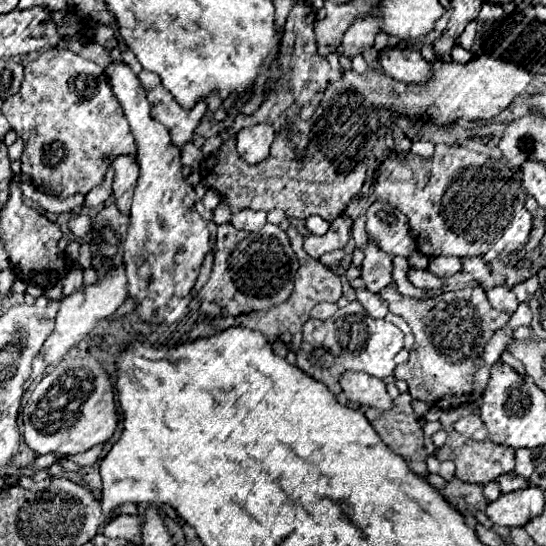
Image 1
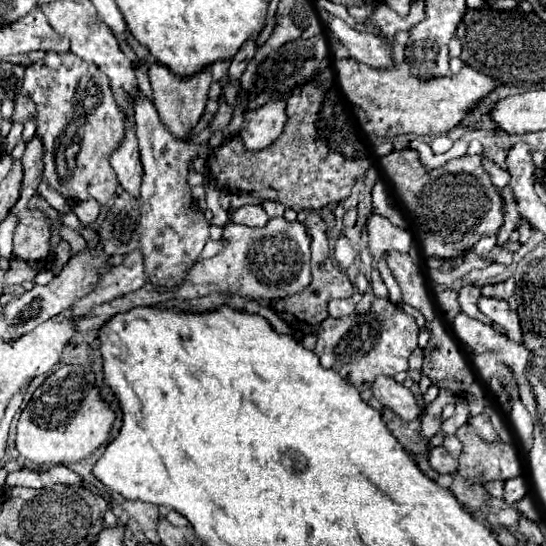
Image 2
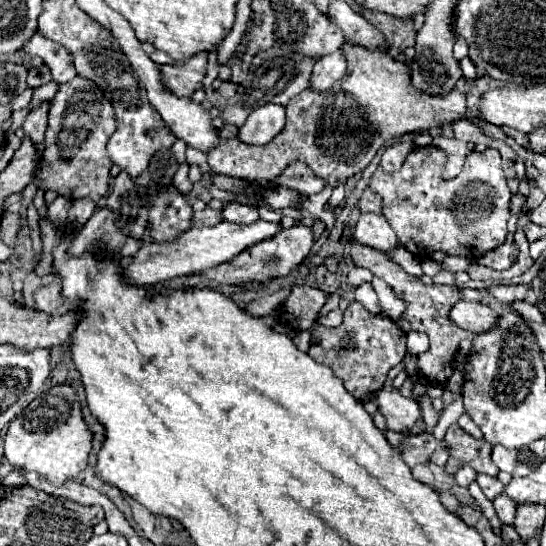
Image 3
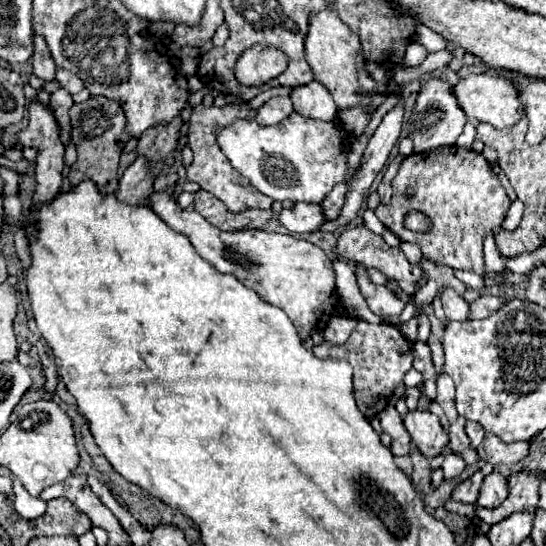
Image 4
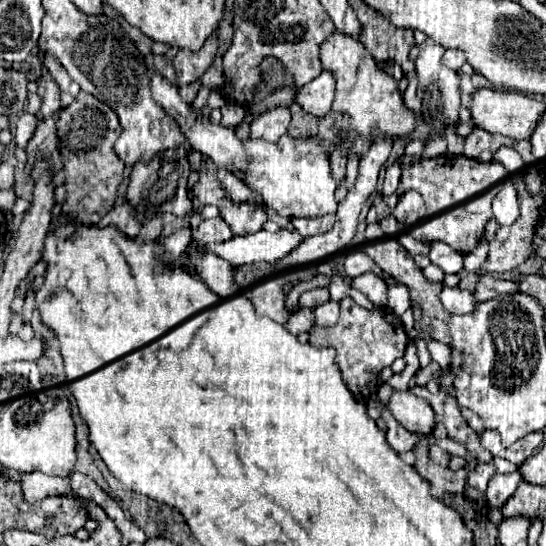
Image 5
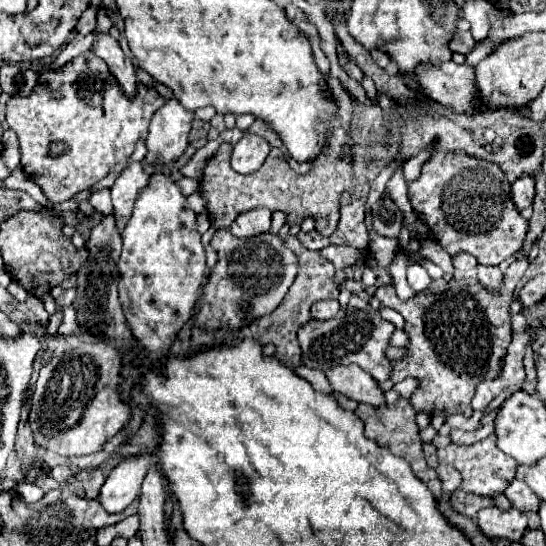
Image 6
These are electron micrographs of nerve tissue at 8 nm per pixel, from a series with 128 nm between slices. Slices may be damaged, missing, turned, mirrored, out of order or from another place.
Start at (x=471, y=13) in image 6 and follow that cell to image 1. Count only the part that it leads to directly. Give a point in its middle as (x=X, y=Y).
(x=469, y=36)

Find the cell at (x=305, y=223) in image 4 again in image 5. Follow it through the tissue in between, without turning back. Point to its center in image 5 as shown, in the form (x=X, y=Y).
(x=262, y=247)

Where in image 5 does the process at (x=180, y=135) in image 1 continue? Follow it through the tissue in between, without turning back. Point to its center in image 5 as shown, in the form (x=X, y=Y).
(x=189, y=67)

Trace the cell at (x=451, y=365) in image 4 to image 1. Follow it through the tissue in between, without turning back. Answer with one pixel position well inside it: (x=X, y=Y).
(x=517, y=413)

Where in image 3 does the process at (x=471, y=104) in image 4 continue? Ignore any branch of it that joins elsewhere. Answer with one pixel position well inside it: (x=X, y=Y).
(x=542, y=105)

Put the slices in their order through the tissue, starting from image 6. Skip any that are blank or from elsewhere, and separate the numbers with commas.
6, 1, 2, 3, 5, 4

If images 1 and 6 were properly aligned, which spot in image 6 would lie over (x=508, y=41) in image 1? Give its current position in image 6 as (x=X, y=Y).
(x=512, y=41)

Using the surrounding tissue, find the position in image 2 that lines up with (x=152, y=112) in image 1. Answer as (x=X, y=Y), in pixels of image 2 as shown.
(x=155, y=110)

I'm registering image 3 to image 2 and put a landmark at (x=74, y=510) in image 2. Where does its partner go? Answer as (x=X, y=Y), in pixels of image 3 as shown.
(x=70, y=514)

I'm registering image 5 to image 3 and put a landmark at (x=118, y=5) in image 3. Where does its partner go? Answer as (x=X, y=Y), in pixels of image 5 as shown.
(x=120, y=9)

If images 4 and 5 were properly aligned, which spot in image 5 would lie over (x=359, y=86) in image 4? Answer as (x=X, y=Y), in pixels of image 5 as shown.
(x=361, y=87)

